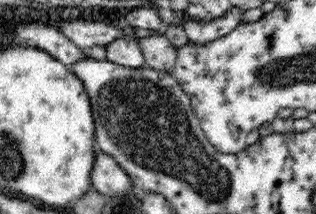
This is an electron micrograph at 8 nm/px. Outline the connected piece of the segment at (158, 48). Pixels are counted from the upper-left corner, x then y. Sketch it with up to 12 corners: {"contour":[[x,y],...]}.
{"contour":[[164,33],[139,38],[147,68],[171,72],[178,49]]}

